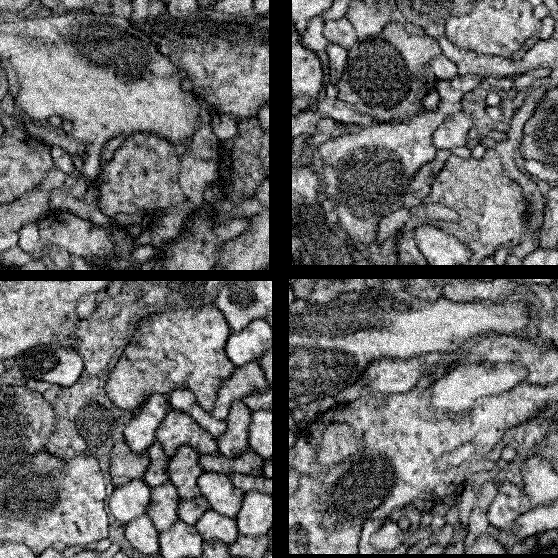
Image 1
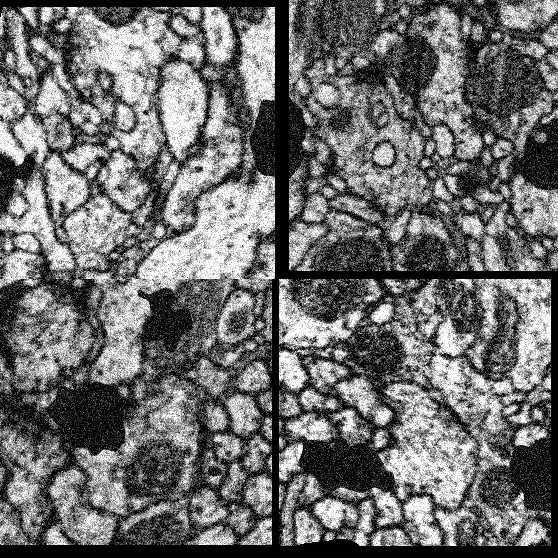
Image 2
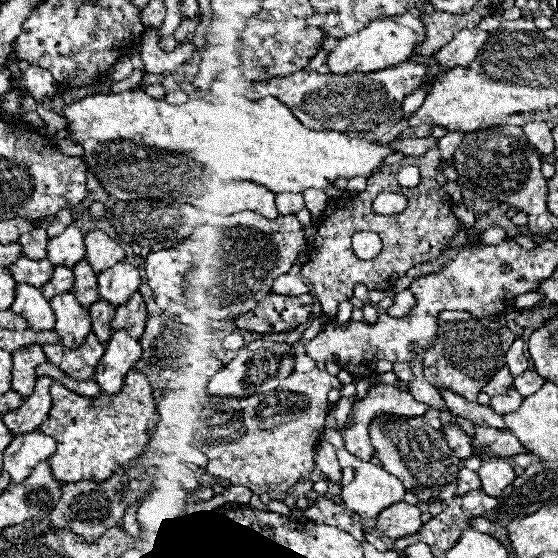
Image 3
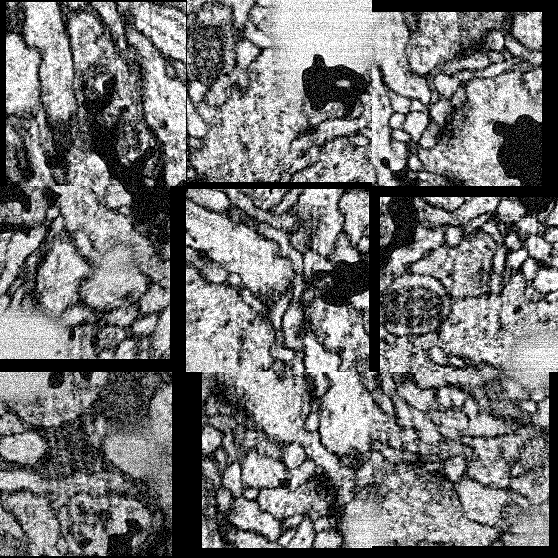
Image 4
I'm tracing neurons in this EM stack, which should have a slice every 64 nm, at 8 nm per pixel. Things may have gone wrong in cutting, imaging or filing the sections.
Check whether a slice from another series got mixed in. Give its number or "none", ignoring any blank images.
4

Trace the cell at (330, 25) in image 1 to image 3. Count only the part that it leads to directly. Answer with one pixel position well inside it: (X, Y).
(508, 402)

